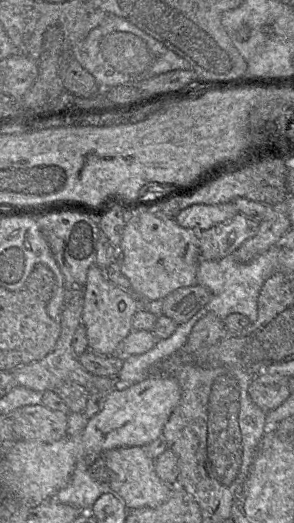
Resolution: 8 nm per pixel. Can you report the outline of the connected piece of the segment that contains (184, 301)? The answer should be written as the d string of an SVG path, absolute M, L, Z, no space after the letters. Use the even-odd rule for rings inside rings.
M198 284L183 287L162 300L162 313L177 325L189 321L212 299L212 293Z

